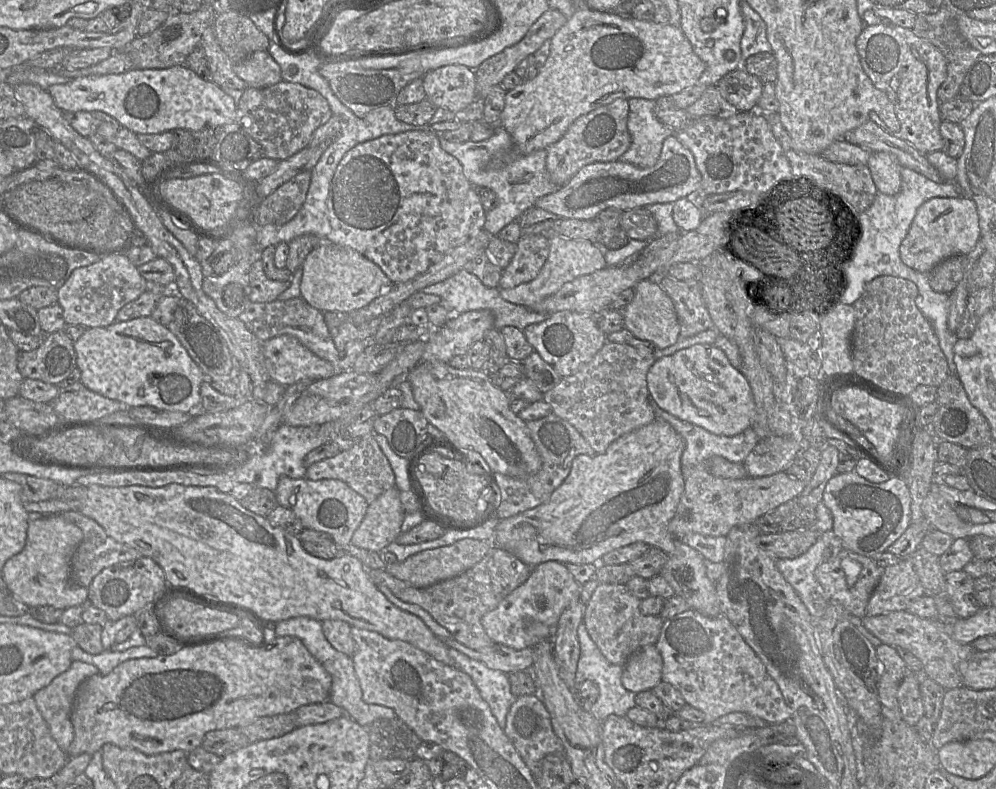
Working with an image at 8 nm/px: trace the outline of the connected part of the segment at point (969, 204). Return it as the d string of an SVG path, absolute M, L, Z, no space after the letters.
M936 197L924 202L917 210L900 248L902 262L920 272L930 273L943 260L967 255L980 240L980 226L977 207L972 199Z

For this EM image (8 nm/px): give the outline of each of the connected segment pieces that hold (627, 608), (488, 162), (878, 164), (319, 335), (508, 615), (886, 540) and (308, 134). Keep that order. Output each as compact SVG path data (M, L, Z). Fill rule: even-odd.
M599 584L585 605L583 623L590 638L602 655L613 665L624 666L640 648L655 644L664 620L659 616L643 615L641 600L635 597L626 584Z
M500 124L495 126L494 134L489 139L481 142L453 143L444 139L440 134L435 134L442 149L461 163L465 177L474 187L487 188L496 193L498 205L486 213L484 225L484 229L494 236L535 206L540 198L559 189L550 181L546 170L547 150L537 150L528 155L515 154L513 139ZM509 155L513 157L507 158L505 165L492 168L492 160Z
M871 152L867 166L878 192L887 195L900 192L902 166L892 154Z
M302 297L265 303L250 302L238 319L261 342L283 334L295 337L315 355L330 362L337 371L351 370L358 355L368 345L368 341L351 340L343 351L338 350L325 323L324 313L309 305Z
M548 561L532 568L525 583L507 595L498 606L486 613L481 624L496 644L502 644L515 650L533 648L544 640L551 640L561 614L572 604L580 600L581 585L568 571L565 564Z
M855 470L837 473L827 483L822 501L832 512L833 531L841 539L843 548L871 559L886 552L911 524L911 495L905 478L891 477L882 483L872 483Z
M282 80L266 88L247 87L237 107L236 122L261 145L265 157L282 161L306 148L315 130L332 115L328 101L319 92Z

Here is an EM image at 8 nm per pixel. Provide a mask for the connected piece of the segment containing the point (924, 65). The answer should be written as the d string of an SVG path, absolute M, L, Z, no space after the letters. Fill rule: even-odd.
M881 23L865 25L856 40L861 66L873 85L886 93L900 122L898 131L891 131L879 116L871 111L869 119L888 134L905 140L920 153L942 151L944 141L940 133L937 91L946 79L946 59L933 44L907 29Z

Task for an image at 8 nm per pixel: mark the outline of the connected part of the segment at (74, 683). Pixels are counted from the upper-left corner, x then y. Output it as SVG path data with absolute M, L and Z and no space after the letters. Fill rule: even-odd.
M73 661L67 671L33 696L51 736L65 753L74 739L71 713L77 691L88 678L99 673L99 669L92 664Z

